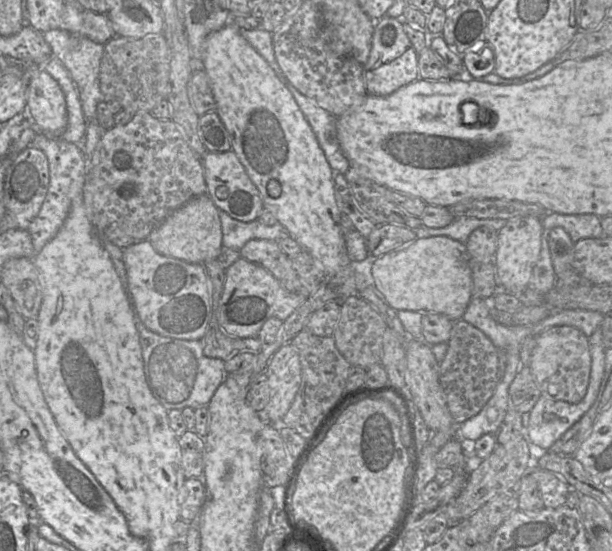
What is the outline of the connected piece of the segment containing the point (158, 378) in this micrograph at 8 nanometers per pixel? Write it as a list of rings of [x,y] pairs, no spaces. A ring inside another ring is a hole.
[[[134,311],[134,323],[139,334],[143,358],[145,381],[153,397],[167,410],[182,410],[185,407],[196,409],[207,407],[217,388],[223,383],[227,373],[224,361],[207,357],[203,353],[202,340],[182,340],[159,335],[147,329]]]

